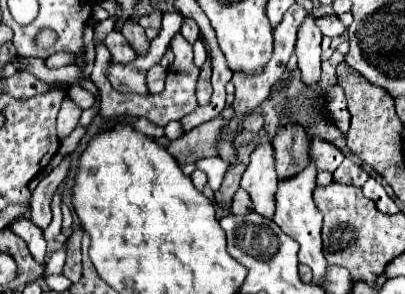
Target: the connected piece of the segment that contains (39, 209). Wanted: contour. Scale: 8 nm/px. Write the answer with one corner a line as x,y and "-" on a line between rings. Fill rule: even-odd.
66,154
62,158
60,166
56,166
50,174
46,174
42,178
42,182
36,186
36,190
32,192
32,198
30,198
30,222
34,222
40,230
44,230
52,222
50,202
52,202
52,196
54,196
58,184
66,178
68,170
70,170
70,154

